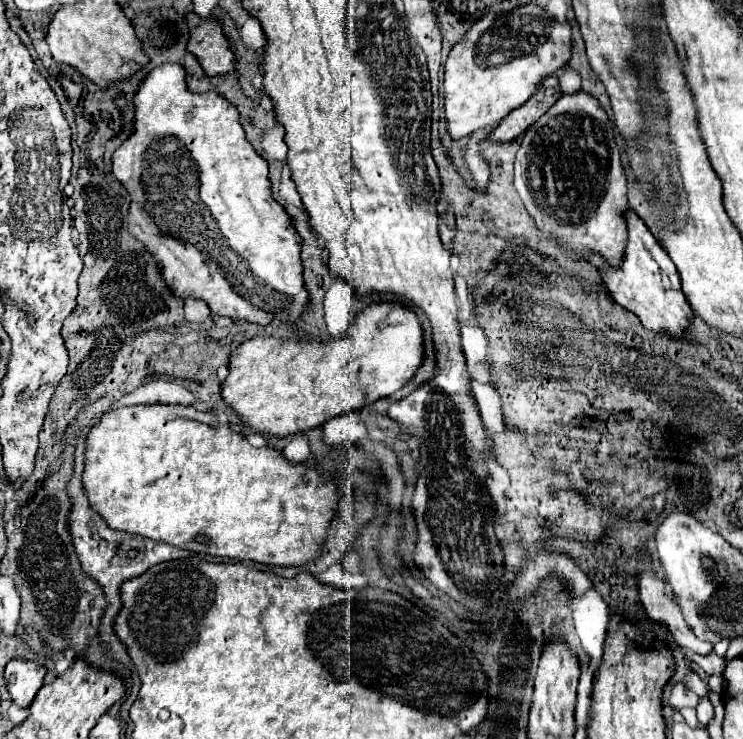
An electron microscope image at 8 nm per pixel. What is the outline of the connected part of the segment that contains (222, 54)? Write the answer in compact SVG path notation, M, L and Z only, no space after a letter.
M186 13L190 29L186 49L196 55L208 77L222 75L234 69L236 57L224 37L224 31L216 19L202 19L196 13Z

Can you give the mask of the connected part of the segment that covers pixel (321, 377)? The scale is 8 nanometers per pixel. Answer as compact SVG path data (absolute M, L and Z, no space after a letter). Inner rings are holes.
M382 301L382 303L372 303L368 305L366 309L358 311L352 315L352 323L350 323L350 329L344 337L334 337L330 341L320 341L320 339L292 339L292 341L284 341L284 339L278 339L278 337L266 337L266 335L256 335L248 341L244 341L230 357L230 375L226 377L226 381L222 383L222 397L226 403L230 403L238 415L242 417L242 421L246 425L250 425L252 429L256 431L266 431L270 435L276 435L276 437L288 437L288 435L296 435L296 433L302 433L302 431L308 431L308 429L314 429L314 427L320 427L324 425L330 417L336 417L336 415L342 415L342 413L348 413L348 411L358 411L382 397L388 397L390 393L402 389L412 377L414 373L418 371L418 367L422 365L424 361L424 337L422 337L422 325L416 317L414 311L410 311L408 307L396 303L396 301Z

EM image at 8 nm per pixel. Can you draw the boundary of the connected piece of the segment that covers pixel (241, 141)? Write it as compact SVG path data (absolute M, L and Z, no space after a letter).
M176 63L160 65L156 67L140 85L140 91L134 97L136 105L136 125L134 133L128 137L128 141L116 149L112 155L112 177L118 179L130 193L132 205L130 205L130 231L136 239L140 239L148 251L154 253L154 259L162 267L162 275L172 287L172 293L180 295L182 299L190 297L200 297L210 305L212 315L224 315L230 317L232 321L242 319L242 321L252 321L258 325L268 325L268 323L280 323L280 321L292 321L298 319L304 313L304 307L308 307L308 291L304 291L304 281L302 281L302 261L300 261L300 237L292 225L290 215L284 211L282 205L278 205L272 197L270 191L270 181L268 181L268 163L252 149L252 145L246 141L244 129L238 121L238 111L234 109L232 103L228 103L224 97L218 93L190 93L186 89L184 81L184 69Z

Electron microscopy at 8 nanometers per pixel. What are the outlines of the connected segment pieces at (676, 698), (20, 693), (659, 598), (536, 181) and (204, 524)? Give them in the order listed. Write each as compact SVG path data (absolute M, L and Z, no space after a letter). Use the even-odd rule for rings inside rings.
M676 685L672 689L672 697L670 703L674 705L674 709L682 709L682 707L696 707L698 705L698 695L692 693L690 689L686 689L684 685Z
M12 659L6 665L6 683L12 695L12 701L20 707L30 707L32 699L36 697L38 689L44 683L46 667L28 661L28 659Z
M650 573L642 575L640 577L640 601L646 609L646 613L666 629L666 633L672 637L672 641L676 641L676 645L694 649L700 655L712 653L712 645L702 643L700 639L694 637L694 633L691 627L686 625L676 601L672 601L666 595L666 583L662 579L658 579Z
M582 89L562 95L536 123L530 125L530 129L522 135L520 149L516 153L514 187L542 237L554 239L566 251L566 257L588 261L590 253L598 253L610 267L620 267L628 241L628 227L624 219L624 211L630 209L628 187L612 121L598 99Z
M128 405L108 411L98 425L92 427L88 435L88 449L86 449L86 469L82 475L88 499L96 511L104 517L108 527L116 531L128 531L136 535L144 535L148 539L164 541L174 547L184 547L188 551L216 555L216 557L230 557L238 561L258 561L266 565L306 565L320 557L322 547L330 535L330 525L336 517L336 511L340 507L342 491L336 489L336 485L318 471L316 465L302 461L292 463L288 461L280 451L270 447L252 447L240 433L232 431L230 423L220 423L212 413L196 411L194 407L184 405Z

